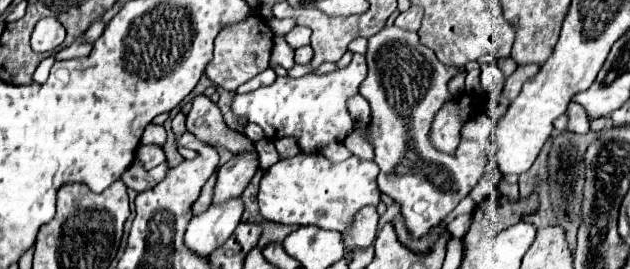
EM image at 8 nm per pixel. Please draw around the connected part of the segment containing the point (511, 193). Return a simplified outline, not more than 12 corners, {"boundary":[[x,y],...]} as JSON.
{"boundary":[[499,182],[497,190],[509,202],[519,202],[519,188],[515,184]]}

